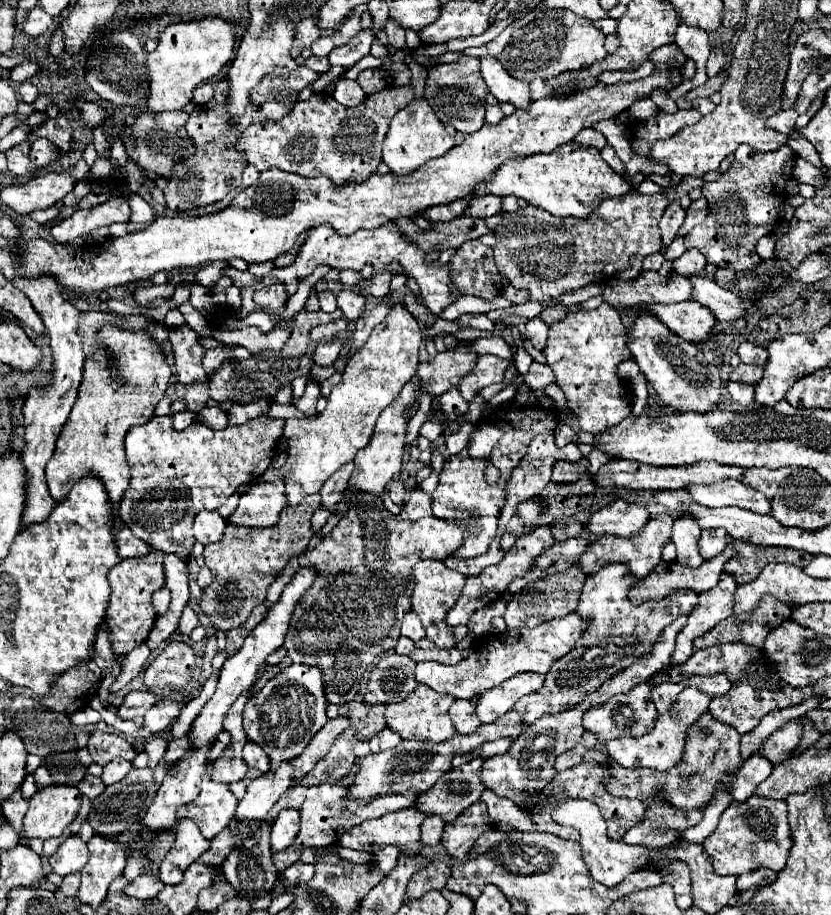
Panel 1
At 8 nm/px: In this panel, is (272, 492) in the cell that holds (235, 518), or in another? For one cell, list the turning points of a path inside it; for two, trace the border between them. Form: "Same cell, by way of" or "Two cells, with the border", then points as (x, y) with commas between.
Same cell, by way of (239, 512), (271, 502)

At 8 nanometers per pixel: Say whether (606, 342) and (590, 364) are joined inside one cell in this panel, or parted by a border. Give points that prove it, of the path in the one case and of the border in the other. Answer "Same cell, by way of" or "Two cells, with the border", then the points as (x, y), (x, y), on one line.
Same cell, by way of (599, 354)

